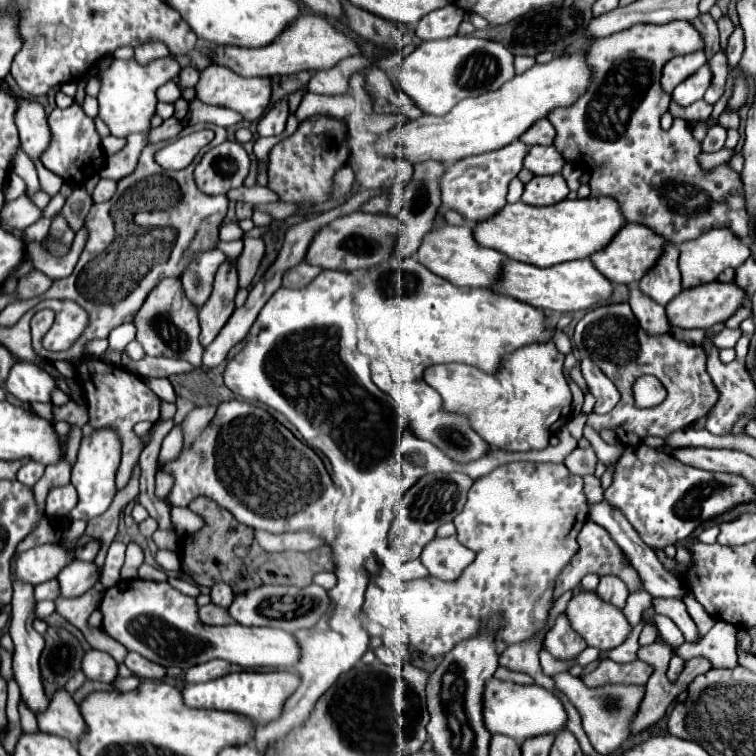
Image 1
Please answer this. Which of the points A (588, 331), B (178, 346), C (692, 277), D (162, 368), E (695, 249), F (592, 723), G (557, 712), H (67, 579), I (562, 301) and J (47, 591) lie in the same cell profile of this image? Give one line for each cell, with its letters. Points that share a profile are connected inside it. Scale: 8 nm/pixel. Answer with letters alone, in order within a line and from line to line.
A
B
C E
D
F
G
H
I
J

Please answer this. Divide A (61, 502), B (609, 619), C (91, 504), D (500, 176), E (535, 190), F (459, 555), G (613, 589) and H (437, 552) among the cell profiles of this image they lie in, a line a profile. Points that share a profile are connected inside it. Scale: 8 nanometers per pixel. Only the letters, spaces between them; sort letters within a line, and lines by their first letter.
A
B
C
D
E
F H
G

